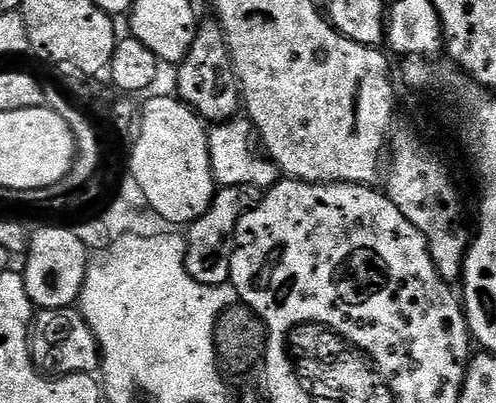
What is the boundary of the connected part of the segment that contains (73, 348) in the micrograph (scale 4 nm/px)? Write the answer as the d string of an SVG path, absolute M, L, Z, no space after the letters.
M78 307L45 308L34 313L29 329L31 360L43 374L56 377L91 374L100 367L99 343Z

